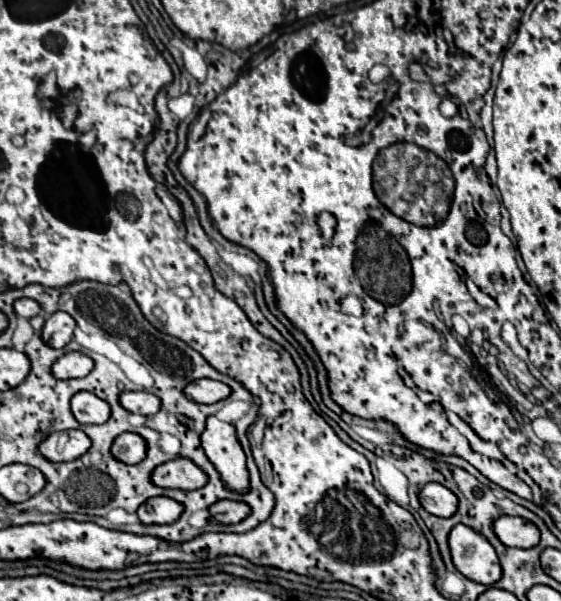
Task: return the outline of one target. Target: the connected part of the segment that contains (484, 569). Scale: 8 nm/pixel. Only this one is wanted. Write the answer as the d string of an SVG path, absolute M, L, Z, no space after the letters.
M458 523L448 537L452 561L462 575L482 585L492 585L502 577L500 559L490 541L476 529Z

